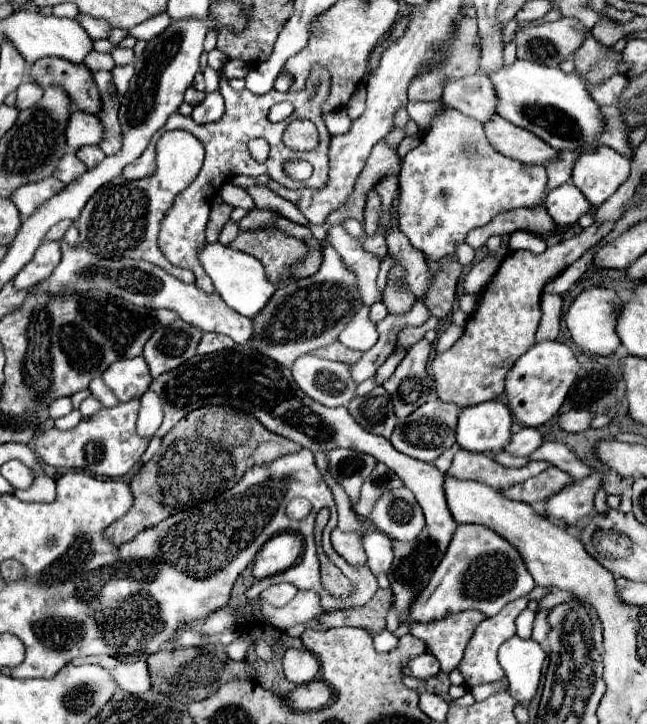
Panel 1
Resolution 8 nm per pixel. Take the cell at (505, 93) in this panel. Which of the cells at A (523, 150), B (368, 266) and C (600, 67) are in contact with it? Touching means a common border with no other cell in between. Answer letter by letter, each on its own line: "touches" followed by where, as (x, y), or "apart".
A: touches (527, 130)
B: apart
C: touches (581, 77)

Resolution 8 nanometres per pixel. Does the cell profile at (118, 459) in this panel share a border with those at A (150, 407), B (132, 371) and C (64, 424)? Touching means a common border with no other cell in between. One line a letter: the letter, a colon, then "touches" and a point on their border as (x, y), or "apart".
A: touches (136, 421)
B: touches (130, 400)
C: touches (70, 429)

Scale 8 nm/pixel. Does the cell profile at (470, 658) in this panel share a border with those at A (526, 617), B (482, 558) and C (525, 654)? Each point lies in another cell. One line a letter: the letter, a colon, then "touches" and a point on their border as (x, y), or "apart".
A: touches (516, 619)
B: touches (511, 602)
C: touches (497, 655)

